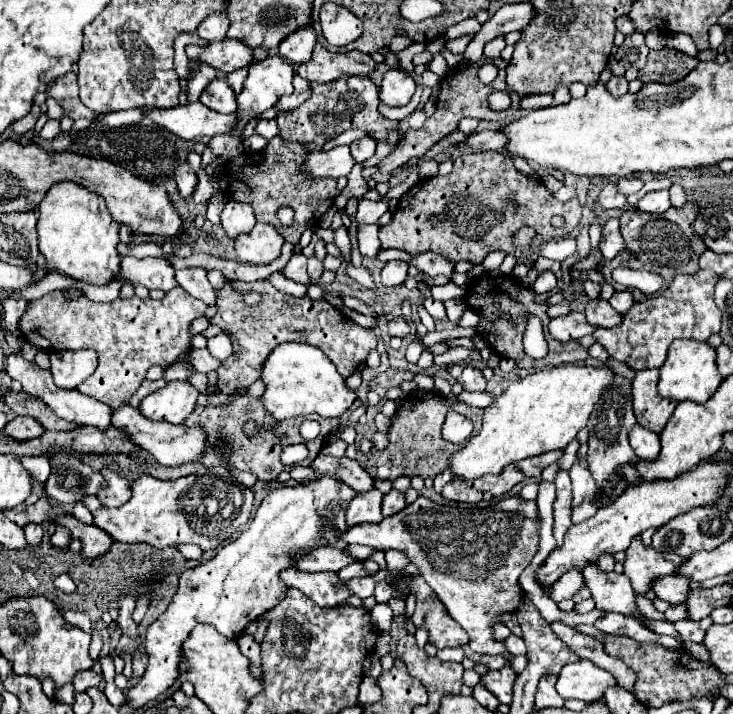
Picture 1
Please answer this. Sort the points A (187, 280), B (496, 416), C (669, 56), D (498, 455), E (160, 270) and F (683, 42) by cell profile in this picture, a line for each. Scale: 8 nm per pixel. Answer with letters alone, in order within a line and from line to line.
A
B D
C
E
F

